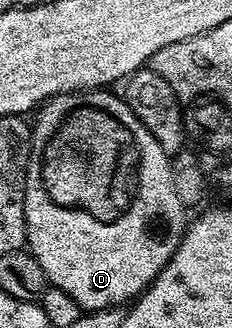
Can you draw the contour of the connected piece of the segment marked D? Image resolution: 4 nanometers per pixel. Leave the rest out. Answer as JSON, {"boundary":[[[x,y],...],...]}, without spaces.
{"boundary":[[[112,90],[53,96],[35,116],[24,191],[27,251],[38,258],[49,285],[66,290],[83,311],[135,301],[170,262],[184,237],[186,210],[174,191],[169,153],[154,142],[154,134],[138,122],[134,110]]]}

